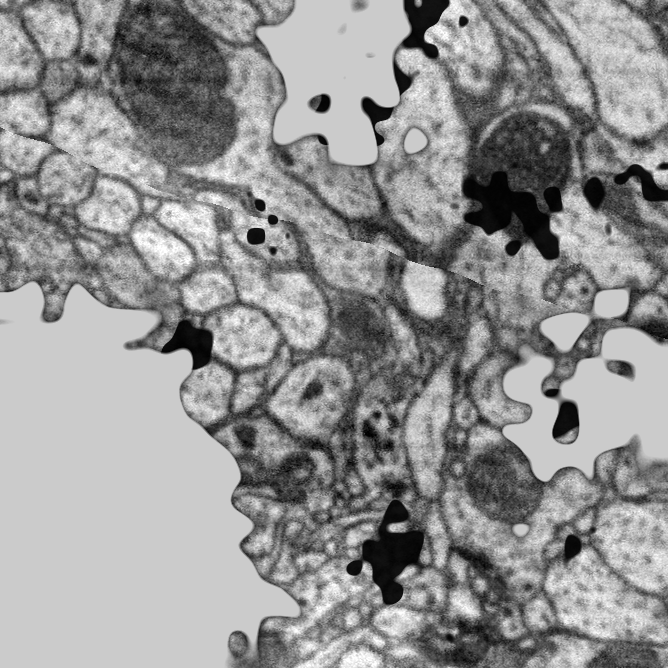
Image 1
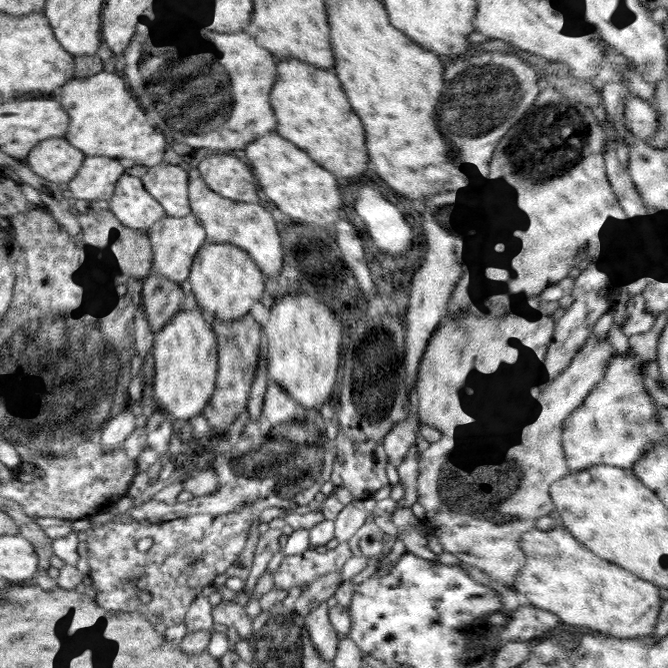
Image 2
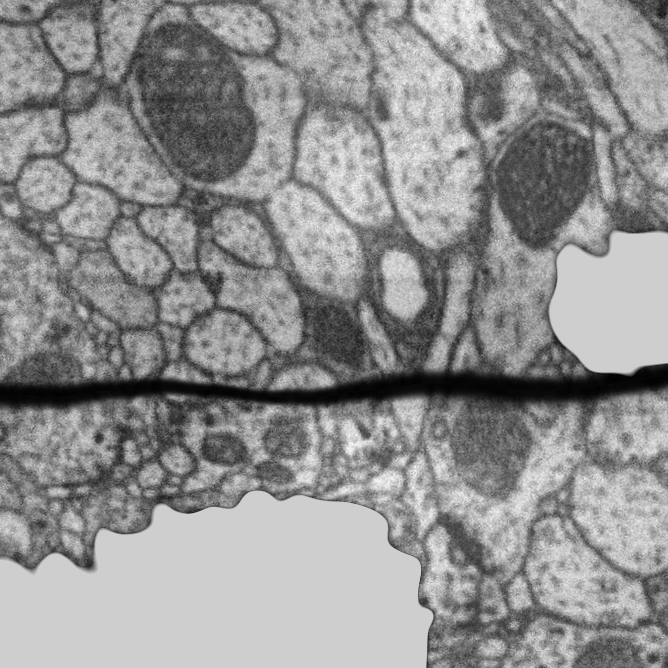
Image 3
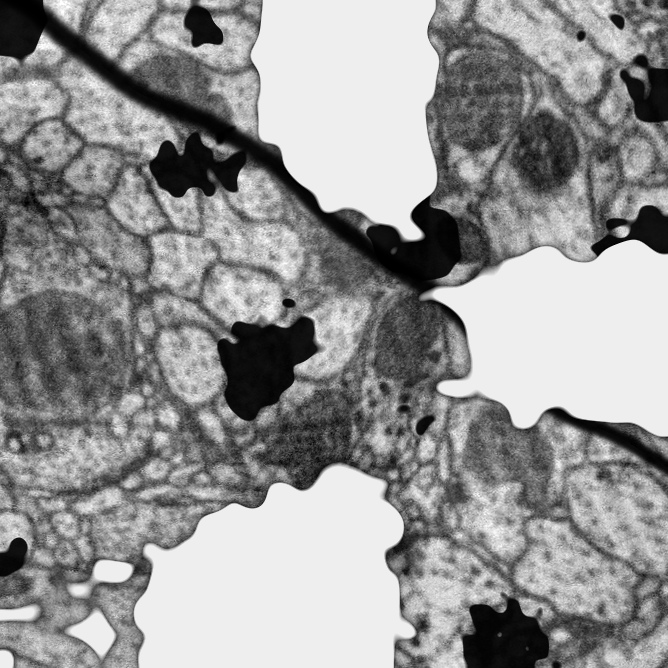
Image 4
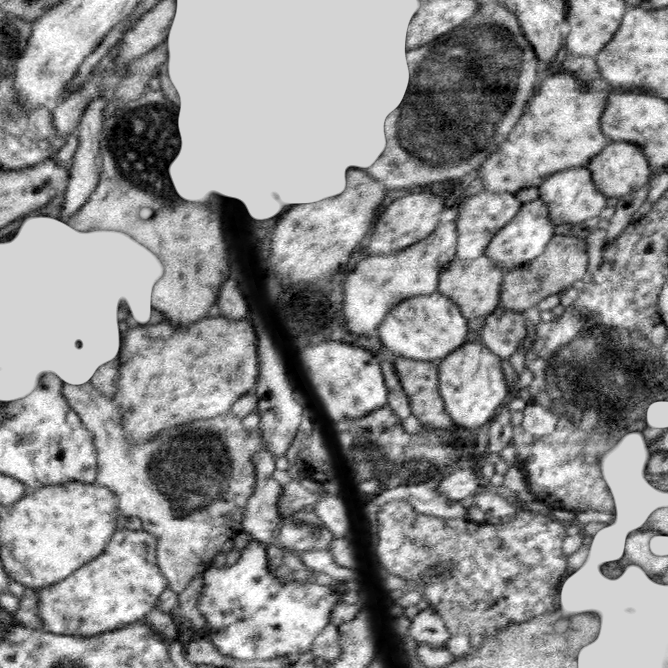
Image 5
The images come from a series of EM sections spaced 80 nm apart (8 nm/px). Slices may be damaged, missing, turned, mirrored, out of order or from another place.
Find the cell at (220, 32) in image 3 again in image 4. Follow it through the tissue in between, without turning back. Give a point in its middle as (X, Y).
(234, 43)

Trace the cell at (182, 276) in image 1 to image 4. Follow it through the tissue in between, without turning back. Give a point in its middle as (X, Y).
(133, 204)

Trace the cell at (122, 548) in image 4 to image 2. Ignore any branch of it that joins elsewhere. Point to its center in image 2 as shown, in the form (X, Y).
(187, 554)

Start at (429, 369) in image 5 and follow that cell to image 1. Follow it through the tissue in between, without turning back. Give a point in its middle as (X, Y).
(251, 385)

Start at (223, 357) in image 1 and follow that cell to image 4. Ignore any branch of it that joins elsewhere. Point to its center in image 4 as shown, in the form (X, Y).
(246, 300)

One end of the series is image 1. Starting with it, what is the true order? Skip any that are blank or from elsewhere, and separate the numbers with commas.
1, 3, 5, 2, 4

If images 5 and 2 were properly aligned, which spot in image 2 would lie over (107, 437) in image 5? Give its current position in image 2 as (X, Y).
(552, 429)

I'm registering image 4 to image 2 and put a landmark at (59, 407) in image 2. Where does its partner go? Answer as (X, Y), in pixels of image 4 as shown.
(63, 373)

